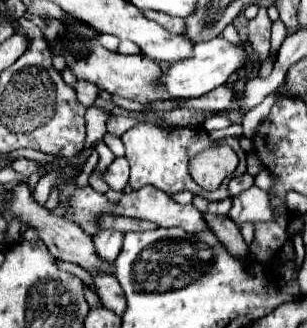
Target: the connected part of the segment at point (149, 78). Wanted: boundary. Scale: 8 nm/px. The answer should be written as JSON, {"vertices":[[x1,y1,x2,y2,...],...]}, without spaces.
{"vertices":[[36,18,36,24,44,30,44,34,48,36,48,40,56,40,56,38,62,38,60,44,56,42,50,42,52,44,52,50,56,52,62,52,64,58,68,58,68,68,74,72,76,78,82,78,82,80,88,80,96,86,104,86,110,94,118,94,118,96,124,96,128,100,134,100,134,102,140,102,142,106,146,104,152,104,152,102,158,102,158,100,176,100,172,98,164,88,162,88,162,68,158,62,138,54,138,56,122,56,118,52,110,52,110,50,104,50,98,42,98,32,96,36,92,36,92,40,88,42,76,42,76,40,70,40,66,38,60,30,62,30,62,24,58,24,56,20,50,20,50,26,44,28,42,20]]}

